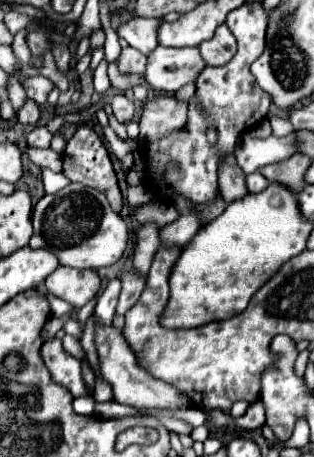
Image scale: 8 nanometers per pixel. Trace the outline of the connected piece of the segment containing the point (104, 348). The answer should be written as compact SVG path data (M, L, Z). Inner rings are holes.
M94 320L94 342L98 350L98 360L100 360L100 372L106 382L112 384L114 390L114 400L120 404L128 404L134 408L188 408L190 402L186 398L178 398L178 392L174 386L166 386L164 382L158 382L156 378L150 378L146 370L142 370L128 348L122 330L114 326L102 326L100 322Z

